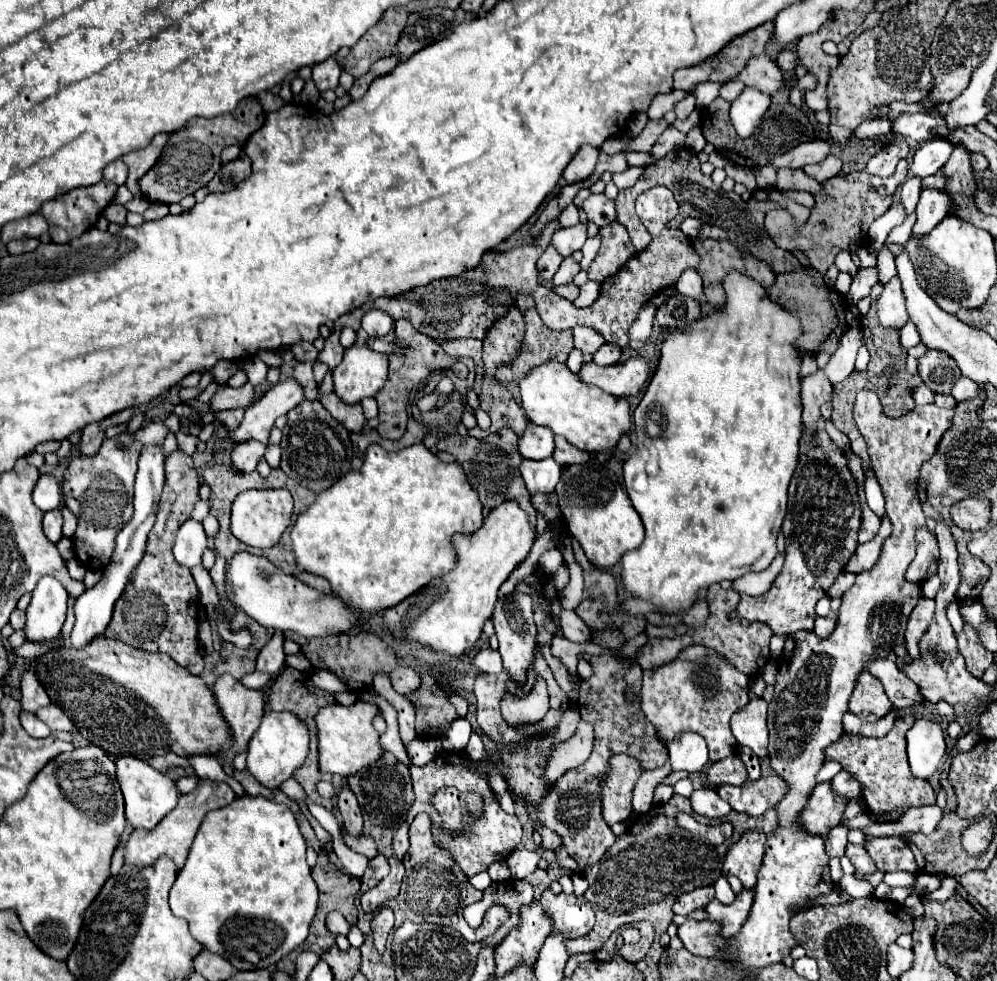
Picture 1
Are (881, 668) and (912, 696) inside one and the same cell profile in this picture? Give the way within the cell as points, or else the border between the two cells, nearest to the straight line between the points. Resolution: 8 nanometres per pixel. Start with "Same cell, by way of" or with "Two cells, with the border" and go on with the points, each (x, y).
Same cell, by way of (898, 685)

